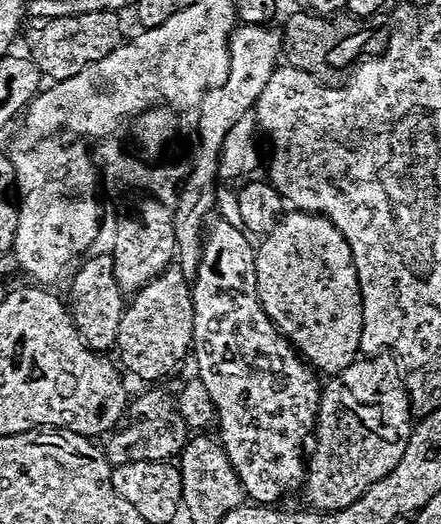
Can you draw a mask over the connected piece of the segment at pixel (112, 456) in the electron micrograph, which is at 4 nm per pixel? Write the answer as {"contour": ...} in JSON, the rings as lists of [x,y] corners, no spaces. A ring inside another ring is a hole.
{"contour":[[[153,390],[150,394],[143,395],[134,406],[132,403],[131,417],[104,439],[103,449],[105,458],[112,467],[128,462],[167,462],[180,455],[186,441],[187,427],[183,416],[177,410],[176,401]]]}

